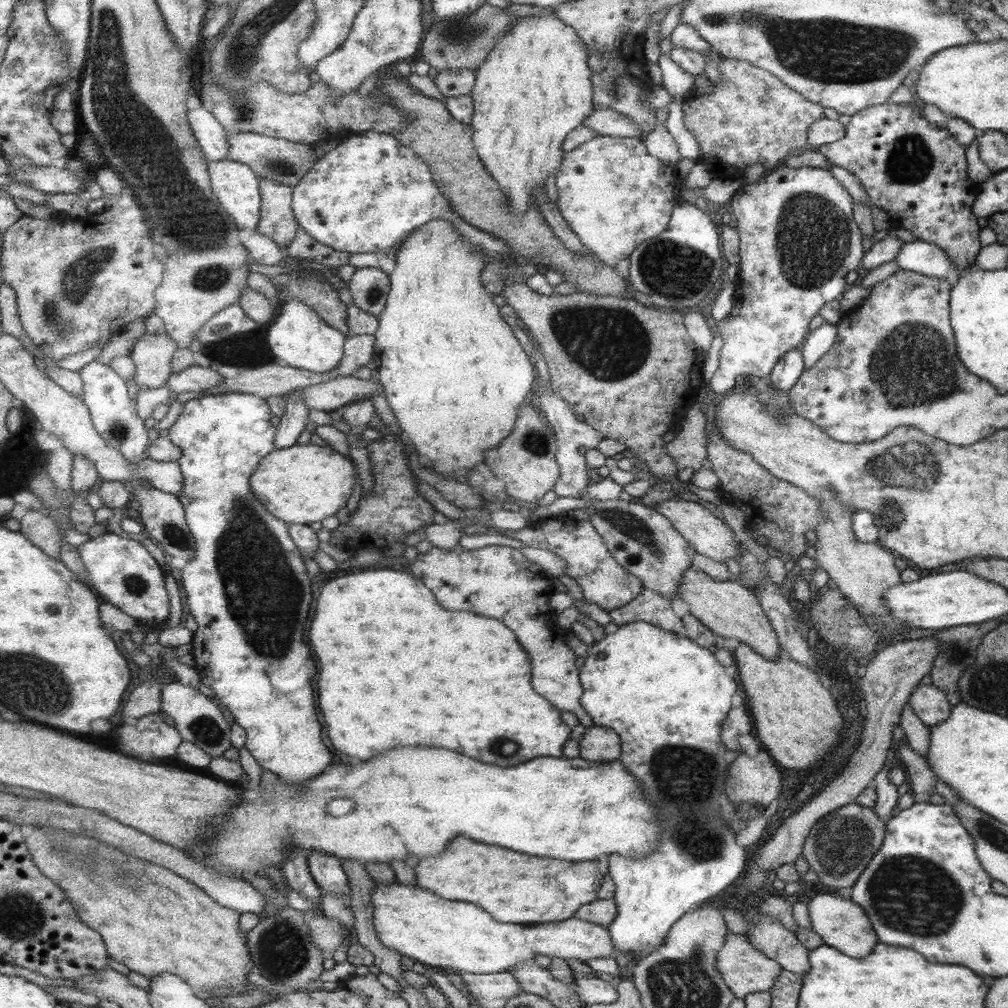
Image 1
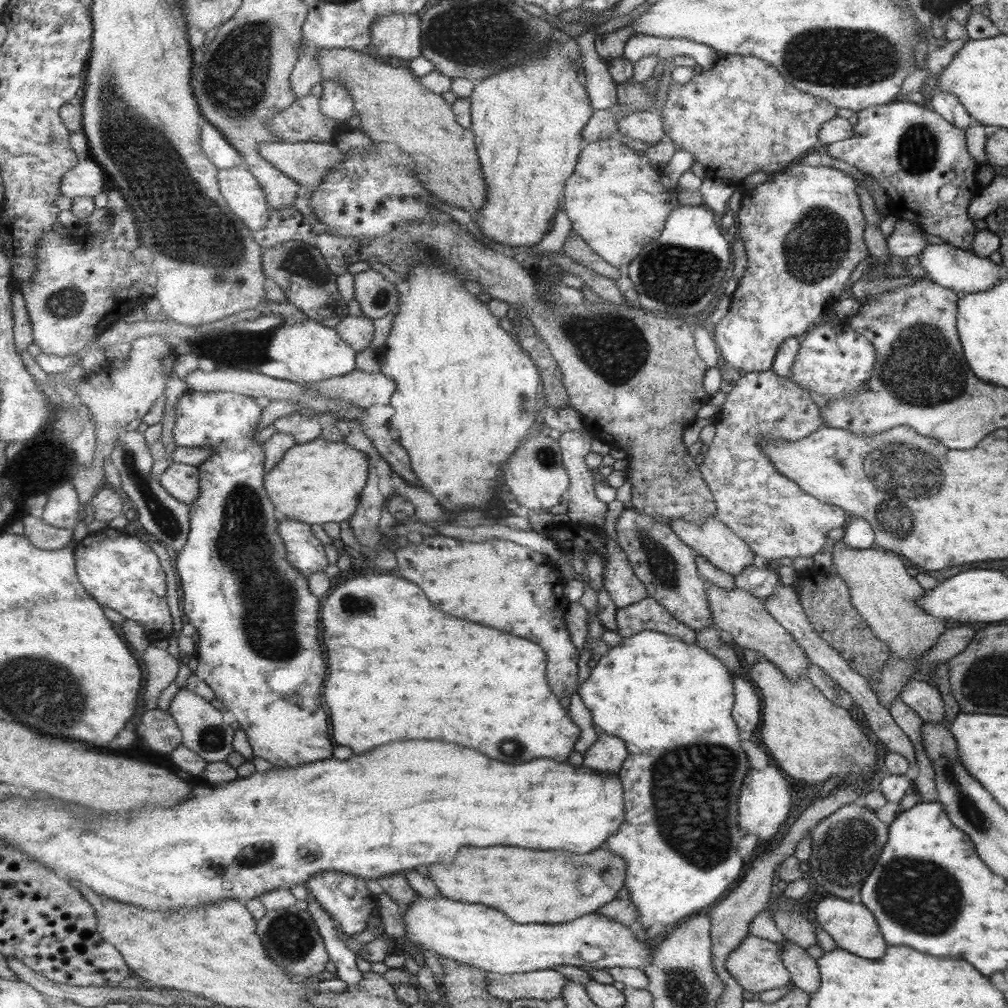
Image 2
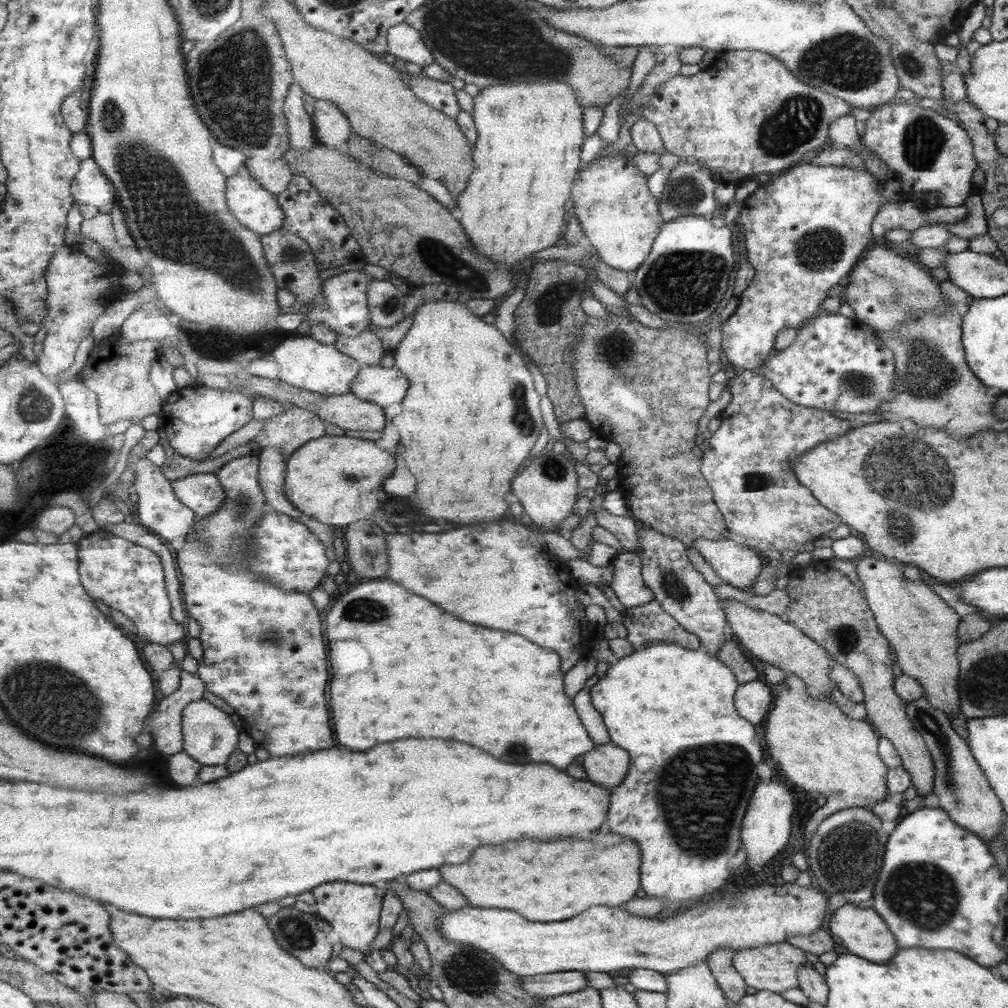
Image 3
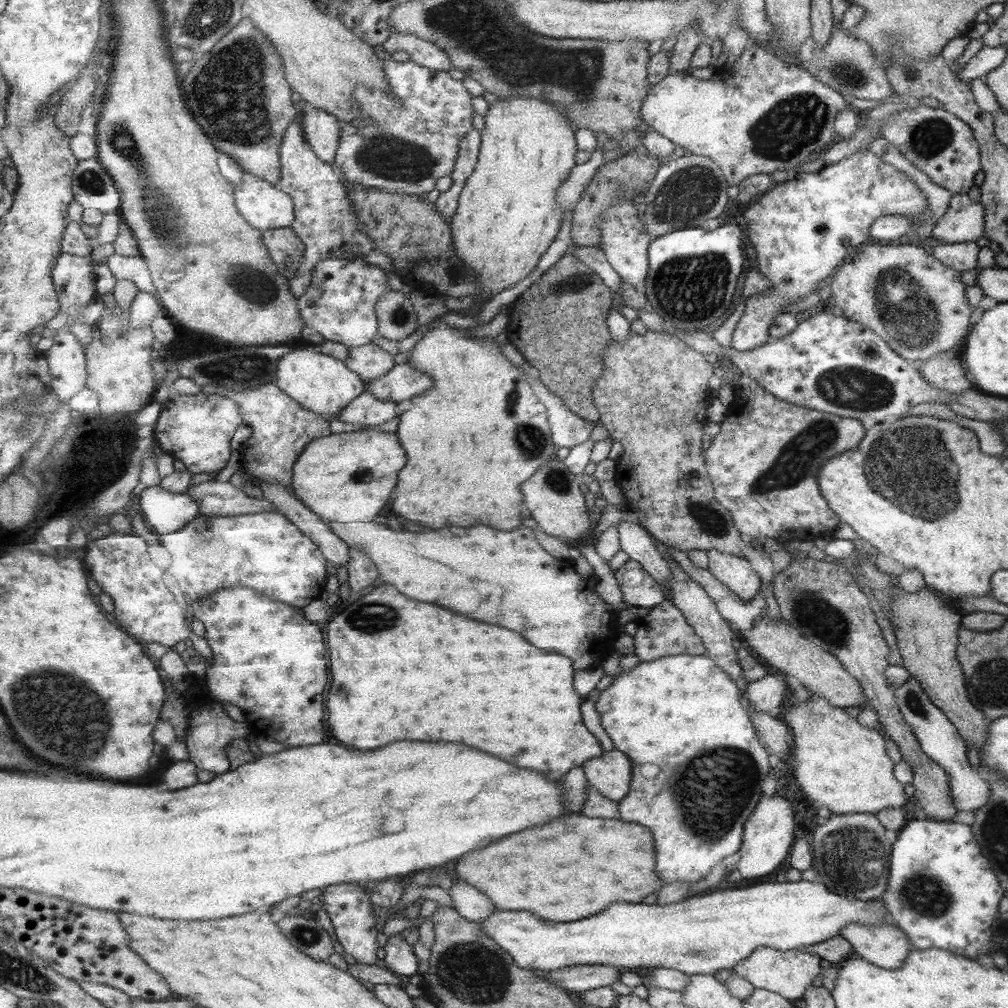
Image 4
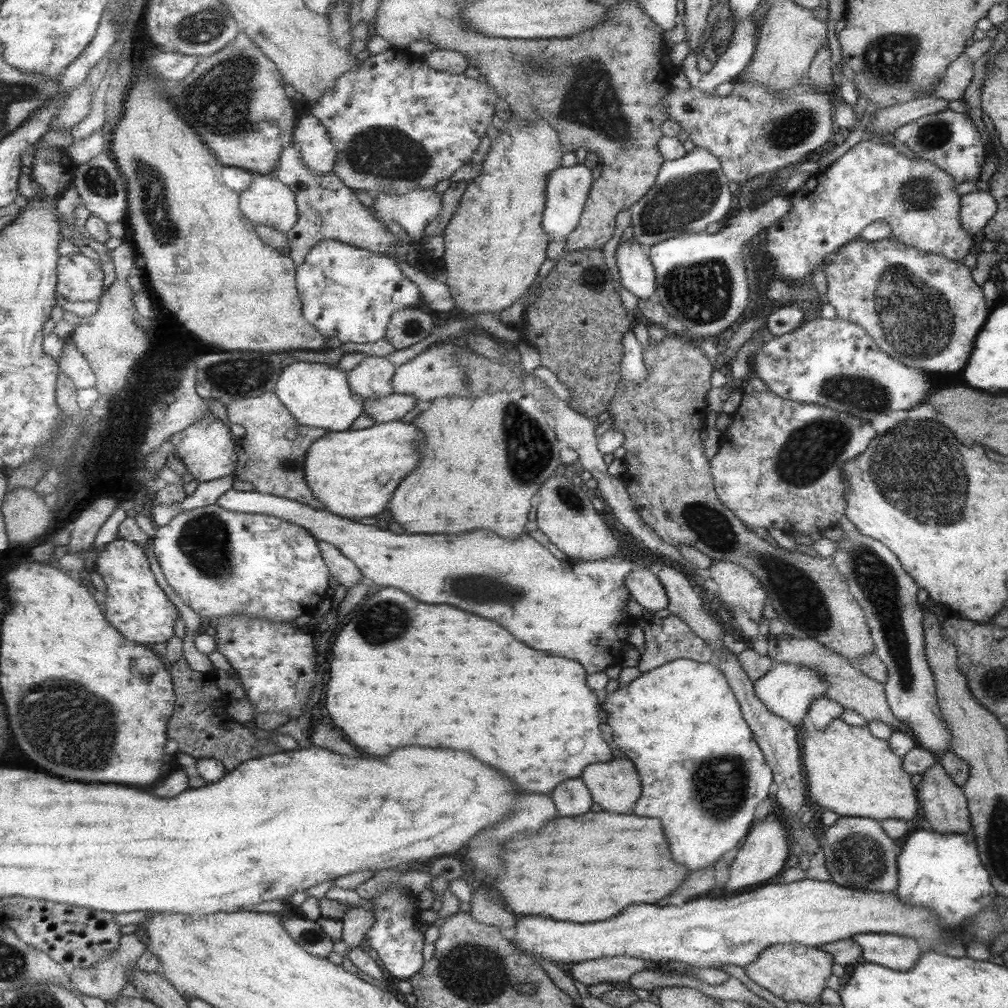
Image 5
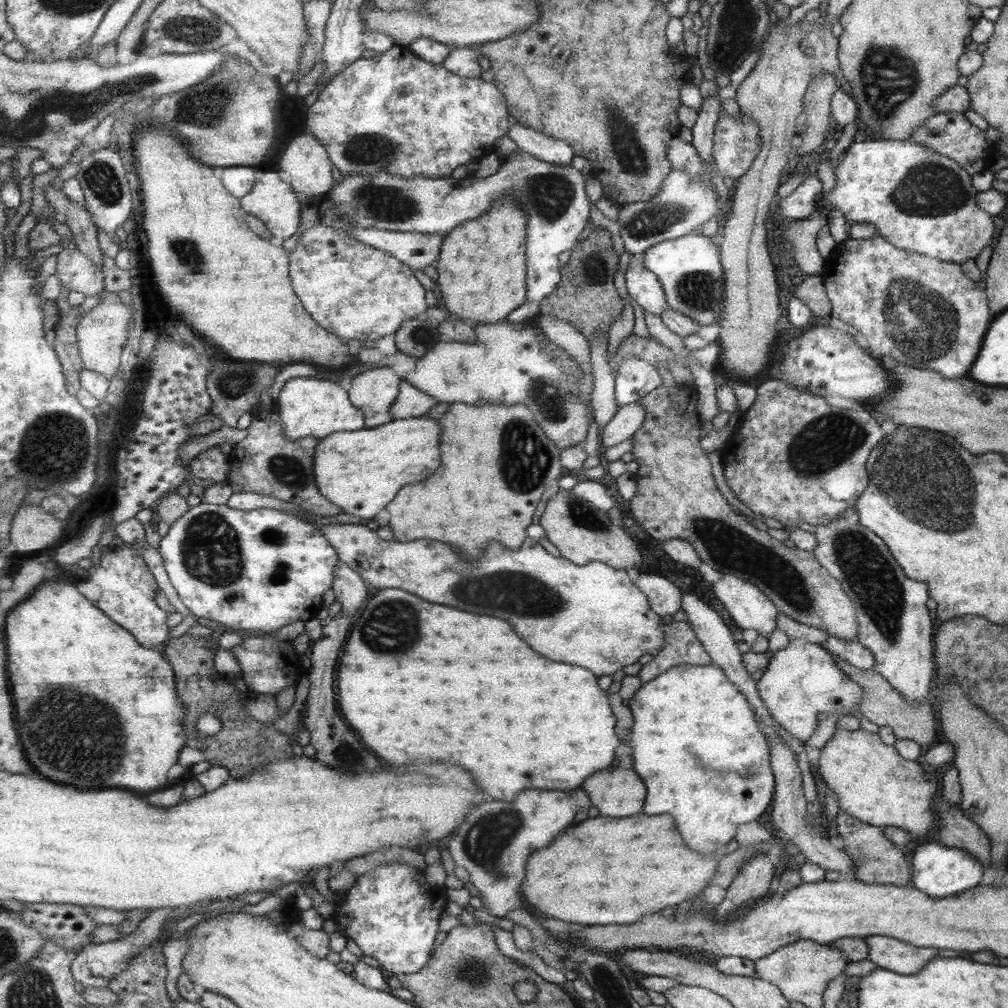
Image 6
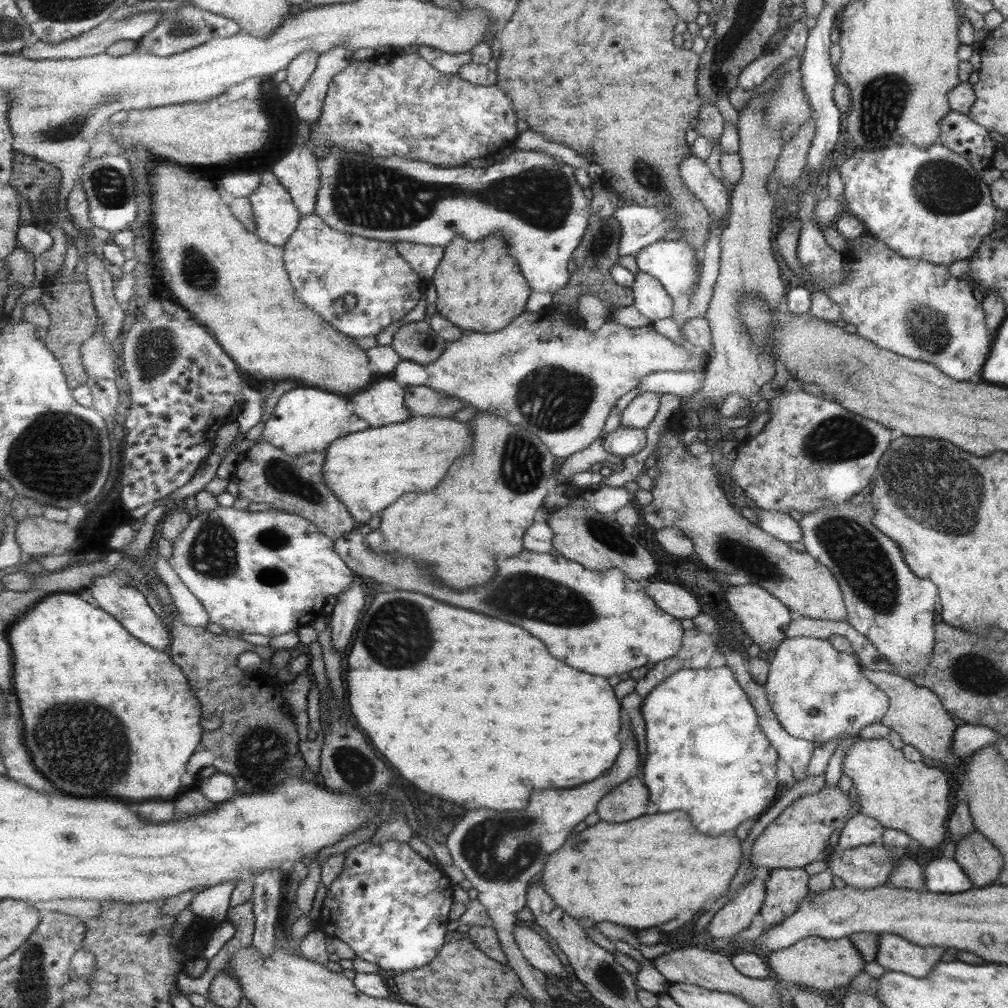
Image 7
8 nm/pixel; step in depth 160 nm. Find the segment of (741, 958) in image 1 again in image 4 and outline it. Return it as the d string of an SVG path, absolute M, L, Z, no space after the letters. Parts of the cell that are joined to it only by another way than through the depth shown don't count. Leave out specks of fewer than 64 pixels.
M762 947L751 952L743 962L735 964L731 969L754 988L778 993L787 1000L795 1001L802 998L803 991L811 985L817 973L822 972L820 959L817 955L805 953L801 949L780 952L773 948Z

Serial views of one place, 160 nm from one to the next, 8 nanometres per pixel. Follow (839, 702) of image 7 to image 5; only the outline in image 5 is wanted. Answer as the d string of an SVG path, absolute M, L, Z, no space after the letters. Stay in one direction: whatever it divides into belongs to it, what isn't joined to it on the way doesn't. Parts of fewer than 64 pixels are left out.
M773 662L770 669L753 683L755 696L766 705L766 708L775 716L783 717L783 720L790 721L796 727L801 727L801 721L811 700L825 696L826 692L826 681L818 672L807 668L806 665L786 662Z

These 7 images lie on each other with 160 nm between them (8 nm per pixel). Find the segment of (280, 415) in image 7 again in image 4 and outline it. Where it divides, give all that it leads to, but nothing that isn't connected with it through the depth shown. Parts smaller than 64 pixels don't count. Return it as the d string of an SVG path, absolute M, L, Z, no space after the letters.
M312 346L282 356L277 378L276 385L287 396L328 419L336 418L349 403L366 392L366 384L358 372L349 369L345 362L333 356L317 352Z

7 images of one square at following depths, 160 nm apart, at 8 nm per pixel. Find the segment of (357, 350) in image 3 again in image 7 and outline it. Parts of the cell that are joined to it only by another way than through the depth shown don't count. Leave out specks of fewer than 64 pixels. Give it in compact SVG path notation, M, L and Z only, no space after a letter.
M377 376L375 382L350 398L353 412L367 420L371 427L387 426L405 422L412 414L406 408L406 388L395 382L391 376Z

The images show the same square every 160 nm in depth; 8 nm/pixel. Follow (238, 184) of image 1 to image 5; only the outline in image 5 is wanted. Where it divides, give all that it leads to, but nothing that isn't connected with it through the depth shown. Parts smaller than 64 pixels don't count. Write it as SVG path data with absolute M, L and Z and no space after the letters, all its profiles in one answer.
M254 173L251 186L240 193L240 204L255 226L267 225L288 233L299 220L295 192L269 174Z

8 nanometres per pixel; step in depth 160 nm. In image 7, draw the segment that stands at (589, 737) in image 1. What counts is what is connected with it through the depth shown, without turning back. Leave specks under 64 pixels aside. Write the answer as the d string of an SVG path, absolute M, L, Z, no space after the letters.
M630 776L601 797L595 814L607 822L625 822L646 815L648 792L645 784Z

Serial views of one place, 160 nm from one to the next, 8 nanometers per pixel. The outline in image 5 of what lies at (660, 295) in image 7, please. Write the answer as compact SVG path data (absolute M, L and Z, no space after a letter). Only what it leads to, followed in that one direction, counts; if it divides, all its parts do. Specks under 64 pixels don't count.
M626 239L614 254L620 285L638 299L647 299L656 288L654 267L649 255L636 240Z

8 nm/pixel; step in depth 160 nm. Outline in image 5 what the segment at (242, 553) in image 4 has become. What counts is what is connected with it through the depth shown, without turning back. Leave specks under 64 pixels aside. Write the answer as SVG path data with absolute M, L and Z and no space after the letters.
M217 504L204 506L182 512L167 526L158 527L154 545L168 583L195 612L208 619L241 613L288 623L317 611L319 604L328 597L330 568L317 537L310 529L281 517L231 512Z

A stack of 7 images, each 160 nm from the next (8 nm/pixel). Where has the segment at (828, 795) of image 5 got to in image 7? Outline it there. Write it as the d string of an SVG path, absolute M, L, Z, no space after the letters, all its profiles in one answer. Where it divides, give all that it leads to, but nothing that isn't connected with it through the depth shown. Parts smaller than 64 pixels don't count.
M887 737L879 739L857 739L845 750L841 758L841 774L851 780L851 794L856 796L854 812L868 816L877 821L883 829L903 832L909 839L913 839L923 848L934 848L941 842L941 820L947 822L949 815L949 784L937 768L923 766L921 761L909 762L903 758L899 749L889 744Z

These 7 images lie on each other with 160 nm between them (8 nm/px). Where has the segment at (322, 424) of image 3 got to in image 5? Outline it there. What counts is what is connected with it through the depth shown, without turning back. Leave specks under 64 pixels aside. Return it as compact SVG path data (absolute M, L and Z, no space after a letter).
M274 391L255 398L237 400L226 408L229 422L240 424L246 429L246 436L237 440L238 468L235 478L241 482L250 482L259 492L296 500L316 509L325 509L326 505L307 484L306 466L311 445L330 430L301 424Z

